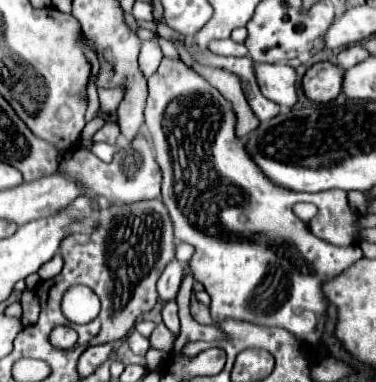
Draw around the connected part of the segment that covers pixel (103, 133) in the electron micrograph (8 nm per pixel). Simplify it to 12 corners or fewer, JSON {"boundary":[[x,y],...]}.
{"boundary":[[106,122],[94,134],[94,142],[116,144],[120,136],[118,124]]}

